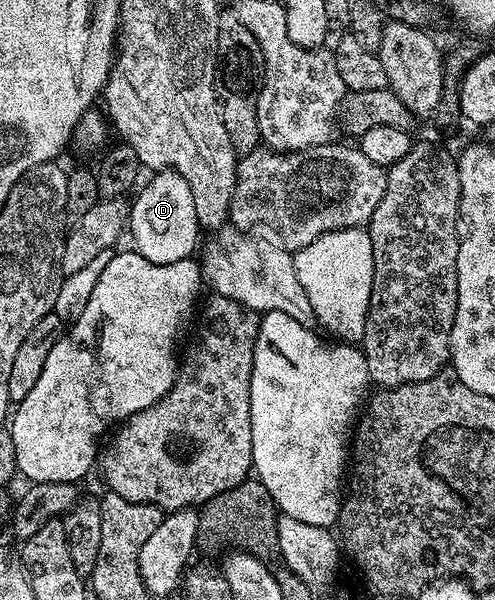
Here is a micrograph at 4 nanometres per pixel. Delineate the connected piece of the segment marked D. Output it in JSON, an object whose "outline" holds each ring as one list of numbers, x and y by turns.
{"outline":[[157,170,150,176,153,177,145,185,144,183,140,185,141,193,139,188,131,200,127,232,130,237,133,235,132,247,140,256,147,258,147,262,170,264,188,260,197,248,197,232,199,233,199,225,195,218,195,198,191,198,191,186,187,186,187,180,172,170]]}

